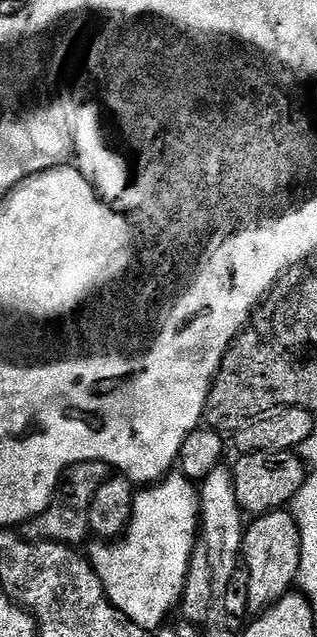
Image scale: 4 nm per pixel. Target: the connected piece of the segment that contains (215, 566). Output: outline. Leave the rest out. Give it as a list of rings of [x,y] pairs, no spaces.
[[[225,467],[211,470],[204,477],[199,496],[201,498],[199,537],[211,563],[213,592],[217,595],[224,595],[227,591],[227,583],[231,583],[231,575],[235,575],[237,566],[242,560],[247,528],[247,521],[244,521],[246,518],[243,516],[243,510],[235,495],[232,472]]]

